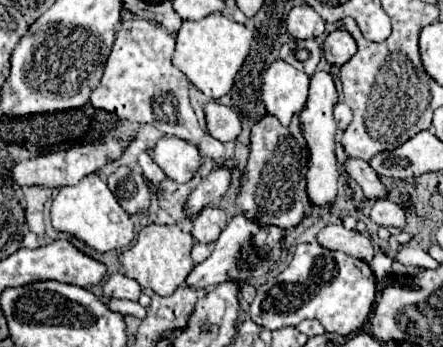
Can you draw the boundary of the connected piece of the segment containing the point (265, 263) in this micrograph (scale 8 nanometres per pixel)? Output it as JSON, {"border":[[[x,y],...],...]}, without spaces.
{"border":[[[235,214],[235,218],[229,222],[229,226],[221,232],[219,240],[215,242],[215,250],[211,252],[211,256],[191,270],[185,284],[191,286],[193,290],[205,290],[205,288],[217,286],[229,278],[235,278],[235,280],[261,278],[279,260],[283,236],[285,236],[283,230],[277,226],[259,228],[255,222],[245,220],[243,214]]]}

